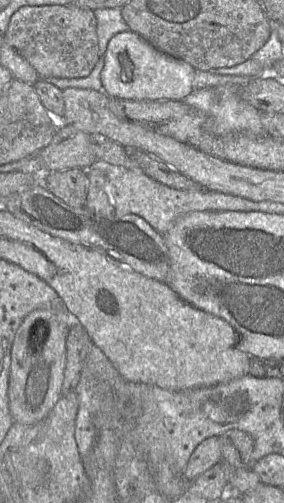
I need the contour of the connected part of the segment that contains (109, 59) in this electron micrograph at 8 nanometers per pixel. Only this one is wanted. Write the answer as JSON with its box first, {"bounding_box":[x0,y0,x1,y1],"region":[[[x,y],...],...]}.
{"bounding_box":[101,30,195,100],"region":[[[132,30],[114,35],[108,45],[101,72],[107,95],[123,100],[184,100],[193,90],[195,69],[187,62],[167,55]]]}

